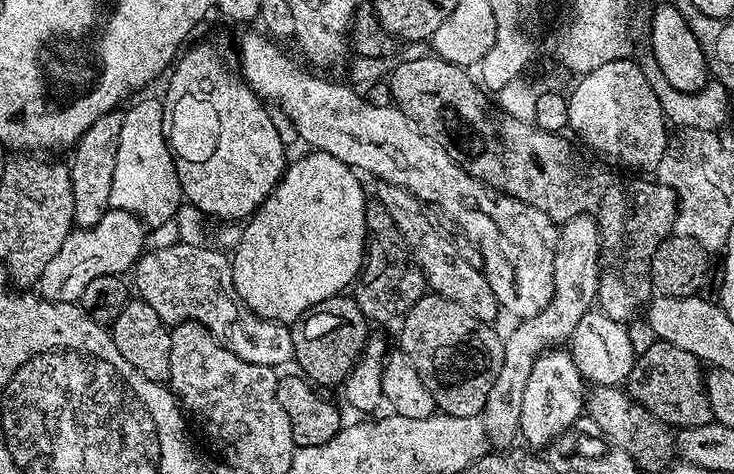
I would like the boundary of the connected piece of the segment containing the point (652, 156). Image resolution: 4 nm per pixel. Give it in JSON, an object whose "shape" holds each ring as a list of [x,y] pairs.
{"shape":[[[626,58],[610,61],[576,81],[576,89],[568,96],[568,128],[576,131],[593,148],[593,153],[601,152],[596,154],[609,156],[604,158],[617,160],[628,168],[652,168],[656,163],[657,167],[665,159],[670,147],[670,128],[660,105],[660,93],[655,87],[652,89],[647,74],[634,61]]]}

